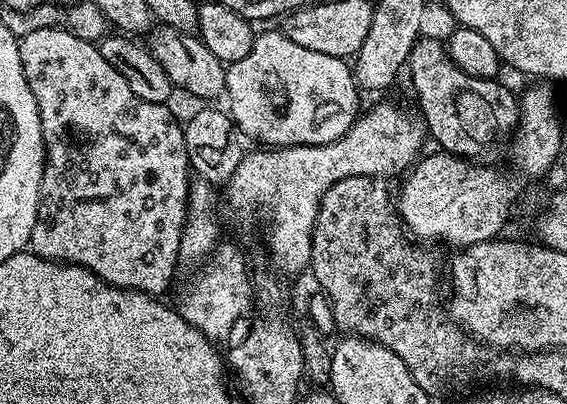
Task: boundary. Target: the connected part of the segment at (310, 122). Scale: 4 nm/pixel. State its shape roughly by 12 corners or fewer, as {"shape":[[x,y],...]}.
{"shape":[[256,33],[227,66],[264,147],[337,141],[362,109],[345,58]]}

